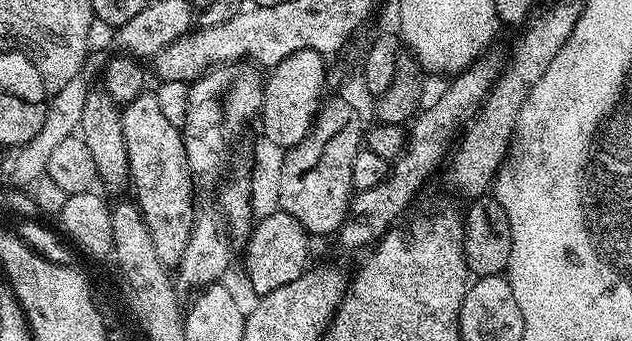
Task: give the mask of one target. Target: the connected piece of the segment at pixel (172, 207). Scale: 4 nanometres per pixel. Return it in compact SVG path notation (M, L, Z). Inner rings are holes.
M150 90L142 92L140 98L122 108L122 126L124 146L130 163L128 180L132 188L134 184L134 192L138 195L136 203L144 218L144 226L148 226L156 255L167 266L177 265L184 258L184 250L188 250L196 215L196 181L188 166L182 129L172 126L172 122L164 118L158 97Z

